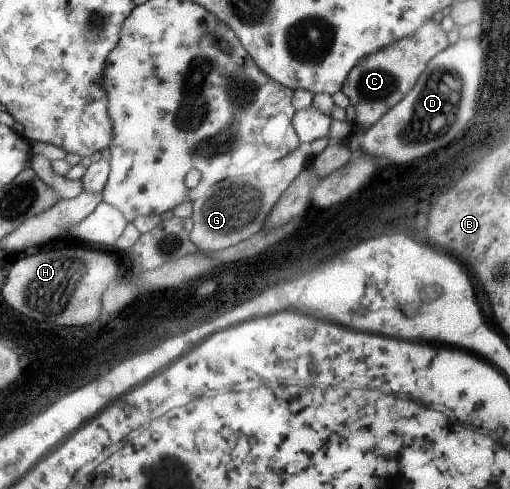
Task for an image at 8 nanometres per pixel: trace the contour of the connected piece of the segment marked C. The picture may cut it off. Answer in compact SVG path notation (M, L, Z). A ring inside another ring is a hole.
M430 19L412 36L371 53L355 65L341 87L342 94L348 98L355 111L354 127L368 129L373 126L394 104L410 92L410 88L424 71L426 62L447 47L446 34L438 26L438 22Z

